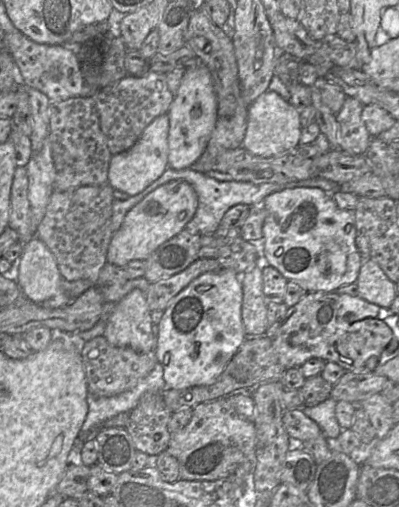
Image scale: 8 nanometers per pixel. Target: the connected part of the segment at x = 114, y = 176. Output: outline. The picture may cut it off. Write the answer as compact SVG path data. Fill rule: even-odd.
M166 113L156 117L130 149L112 155L108 170L108 183L112 188L134 196L157 180L168 168L168 133L169 117Z

